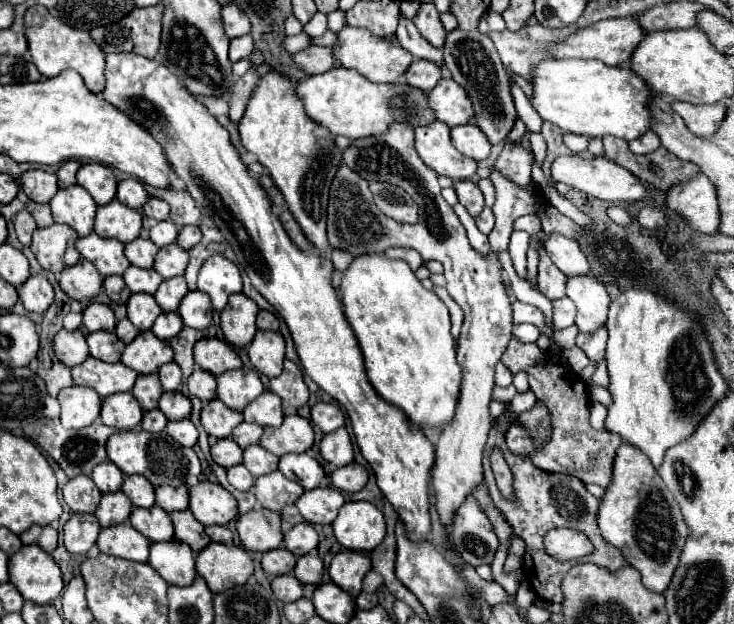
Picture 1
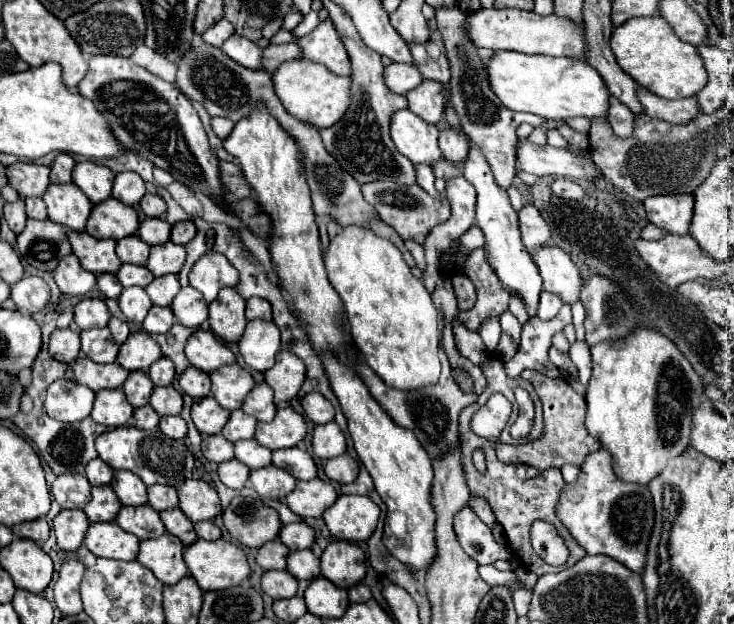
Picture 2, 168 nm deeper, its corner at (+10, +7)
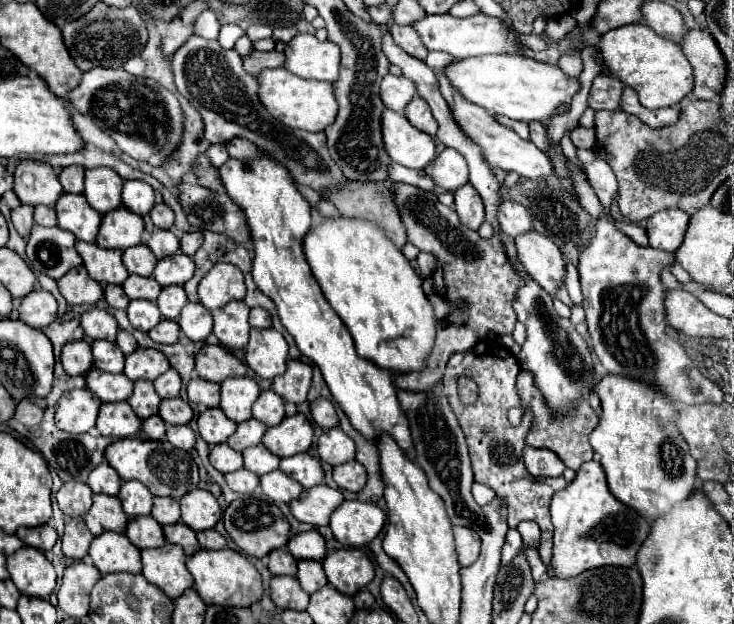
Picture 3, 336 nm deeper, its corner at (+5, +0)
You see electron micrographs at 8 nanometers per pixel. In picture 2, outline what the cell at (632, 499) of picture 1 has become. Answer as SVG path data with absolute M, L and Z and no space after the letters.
M599 449L585 459L579 479L565 485L557 515L589 555L609 555L635 573L645 571L647 543L655 523L653 497L647 487L621 483L621 479L613 475L613 457L609 451Z

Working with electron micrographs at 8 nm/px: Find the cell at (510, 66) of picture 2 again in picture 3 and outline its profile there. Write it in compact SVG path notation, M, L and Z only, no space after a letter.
M482 54L454 60L444 68L444 74L468 102L482 106L492 114L502 114L524 122L546 120L550 114L554 114L558 104L570 104L572 96L580 88L578 80L568 78L560 66L542 64L522 54Z

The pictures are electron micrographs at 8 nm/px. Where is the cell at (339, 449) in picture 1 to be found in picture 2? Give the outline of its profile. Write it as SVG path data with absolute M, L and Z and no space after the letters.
M335 421L325 425L315 425L313 431L313 453L319 459L331 459L345 453L345 435Z

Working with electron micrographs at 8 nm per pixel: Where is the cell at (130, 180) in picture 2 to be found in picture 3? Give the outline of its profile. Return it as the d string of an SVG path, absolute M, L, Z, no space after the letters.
M126 180L122 192L122 204L134 214L148 214L154 206L154 190L142 180Z

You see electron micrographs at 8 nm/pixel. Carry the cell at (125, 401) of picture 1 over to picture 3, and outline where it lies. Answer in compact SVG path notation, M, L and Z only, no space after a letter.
M114 402L104 404L98 414L96 428L102 436L114 436L114 438L128 438L134 436L142 426L142 420L130 410L128 402Z

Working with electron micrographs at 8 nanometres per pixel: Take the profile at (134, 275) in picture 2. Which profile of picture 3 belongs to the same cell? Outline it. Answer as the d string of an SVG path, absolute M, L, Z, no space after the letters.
M128 276L128 280L122 284L124 292L128 294L128 298L144 298L144 300L150 300L150 302L156 302L162 286L150 276L150 278L144 278L144 276Z

